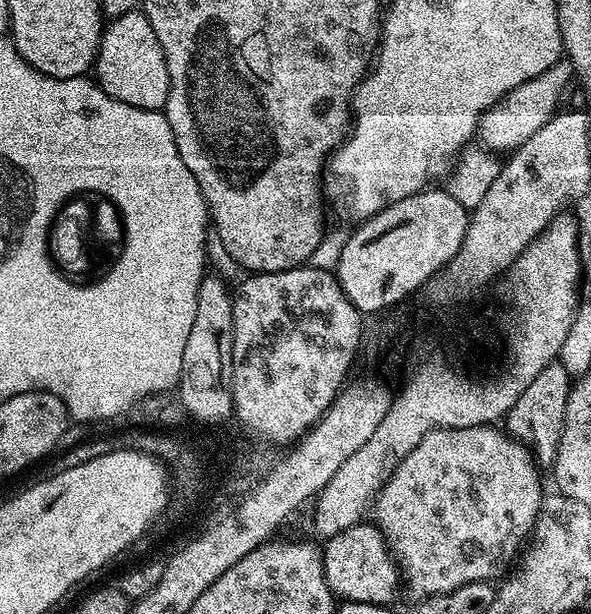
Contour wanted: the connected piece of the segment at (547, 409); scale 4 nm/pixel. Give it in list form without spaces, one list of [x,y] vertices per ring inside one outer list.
[[[554,361],[526,385],[522,397],[514,401],[506,416],[506,430],[513,439],[519,439],[541,464],[551,465],[556,462],[558,445],[566,421],[568,395],[572,391],[573,376],[559,361]]]

